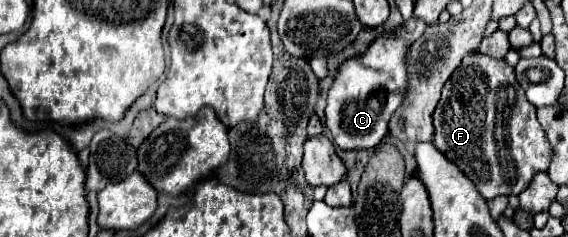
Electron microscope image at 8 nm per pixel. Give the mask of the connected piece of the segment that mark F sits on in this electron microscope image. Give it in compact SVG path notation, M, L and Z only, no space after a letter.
M470 53L470 55L466 55L464 59L462 59L462 63L460 63L460 67L452 73L452 77L446 81L446 85L444 85L444 89L442 89L442 99L438 101L438 107L436 107L436 111L434 111L434 145L436 145L436 149L440 151L440 153L444 153L448 159L452 159L462 171L464 171L464 175L476 185L476 189L478 189L478 193L486 199L486 201L490 201L490 199L494 199L494 197L500 197L500 195L506 195L506 197L510 197L510 195L520 195L520 193L524 193L526 189L528 189L528 183L532 181L532 177L536 175L536 171L548 171L548 163L552 163L552 149L548 147L548 137L544 135L544 129L540 127L540 123L538 123L538 119L536 119L536 107L532 105L532 103L528 103L528 99L526 99L526 95L524 95L524 89L520 87L520 83L518 83L518 79L516 79L516 73L512 71L512 67L502 59L502 61L498 61L498 59L492 59L492 57L488 57L488 55L480 55L480 53Z

